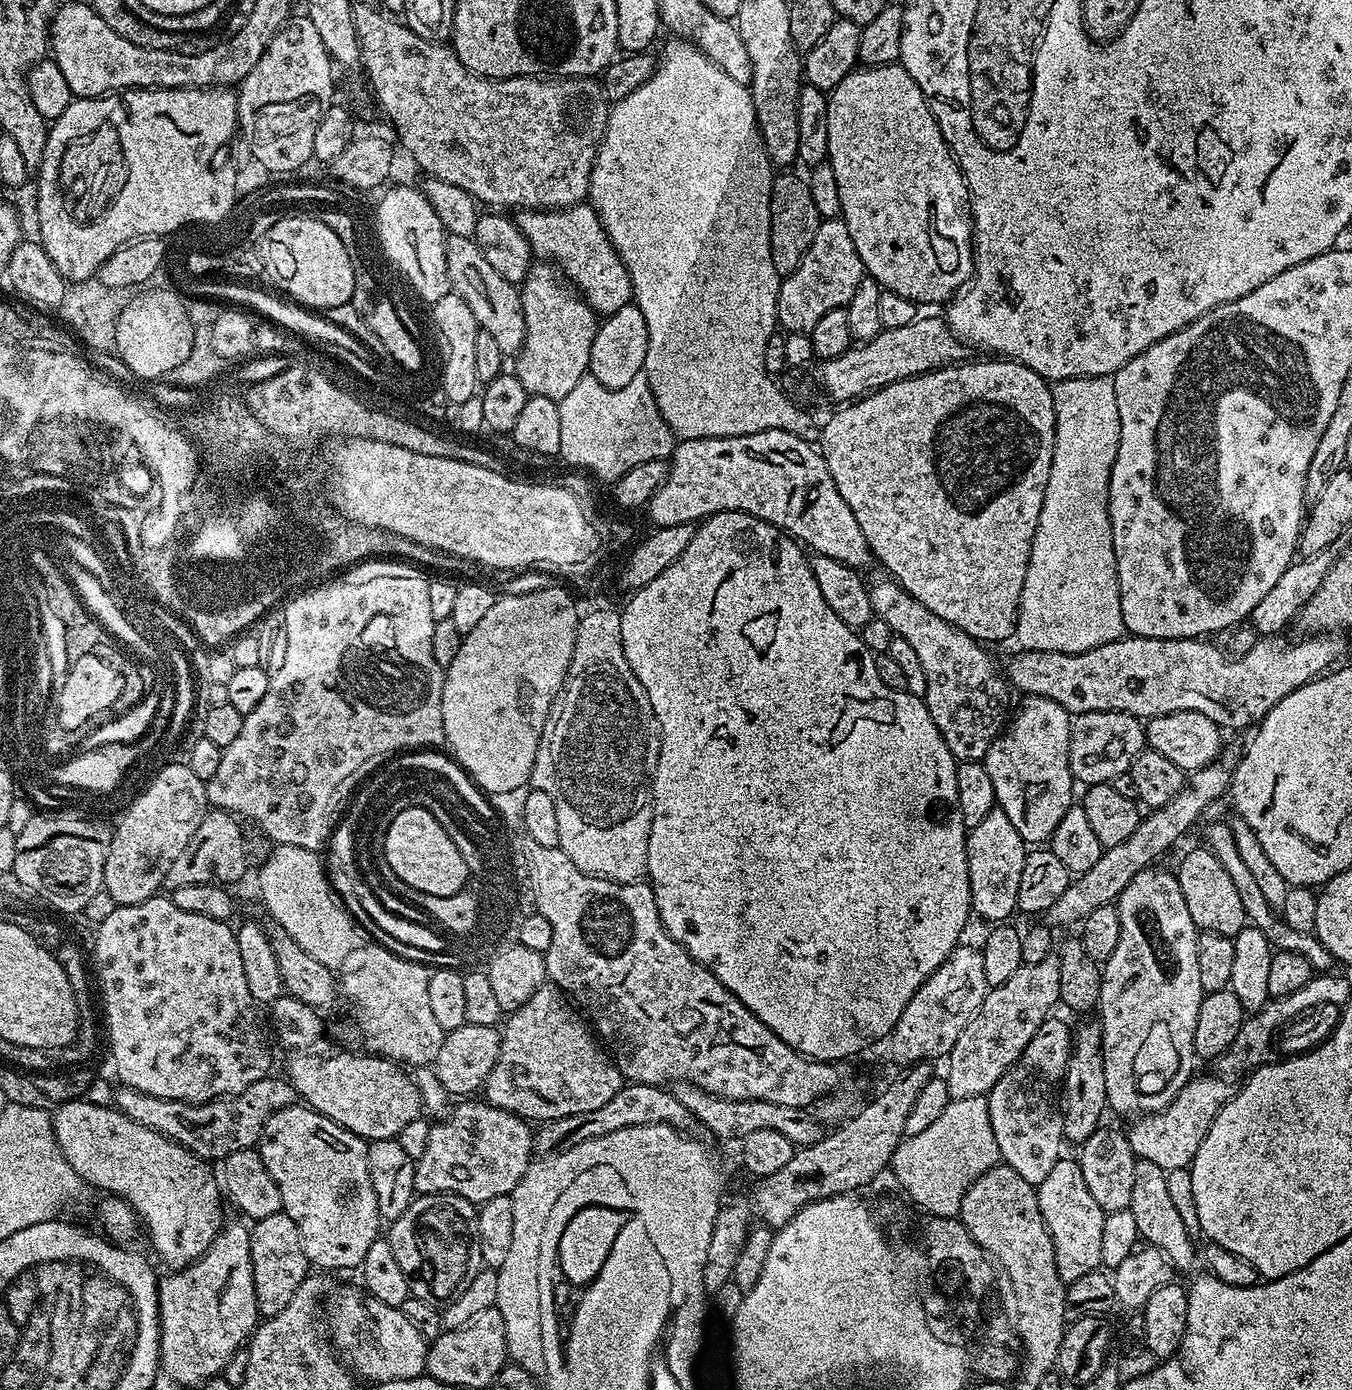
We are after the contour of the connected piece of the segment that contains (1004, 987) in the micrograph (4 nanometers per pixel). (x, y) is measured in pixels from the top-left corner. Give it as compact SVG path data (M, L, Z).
M1043 956L1033 964L1021 964L1006 982L989 988L980 1009L966 1022L958 1042L946 1057L948 1070L944 1081L951 1099L983 1096L995 1086L1006 1070L1019 1061L1030 1040L1044 1020L1053 1015L1052 1007L1060 1004L1060 957Z

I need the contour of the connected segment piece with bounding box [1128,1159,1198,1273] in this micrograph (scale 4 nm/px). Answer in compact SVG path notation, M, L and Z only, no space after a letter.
M1137 1159L1134 1166L1134 1186L1130 1190L1128 1208L1134 1214L1134 1223L1140 1231L1140 1240L1145 1245L1158 1249L1177 1273L1188 1272L1198 1264L1198 1248L1195 1248L1194 1240L1188 1236L1182 1217L1169 1197L1166 1176L1167 1172L1162 1166L1154 1166L1154 1162Z

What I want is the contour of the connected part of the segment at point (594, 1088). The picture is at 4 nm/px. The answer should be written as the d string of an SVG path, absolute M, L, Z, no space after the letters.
M545 982L507 1020L501 1029L498 1062L482 1089L485 1101L495 1108L530 1122L547 1122L598 1110L623 1088L623 1076L611 1055L556 984Z

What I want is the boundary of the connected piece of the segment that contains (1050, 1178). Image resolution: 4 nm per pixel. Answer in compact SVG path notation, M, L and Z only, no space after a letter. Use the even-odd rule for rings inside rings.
M1061 1158L1051 1167L1050 1174L1036 1188L1038 1210L1054 1242L1054 1262L1058 1266L1058 1278L1066 1286L1082 1274L1090 1274L1101 1267L1102 1222L1105 1213L1098 1202L1086 1190L1086 1178L1082 1178L1079 1159Z

